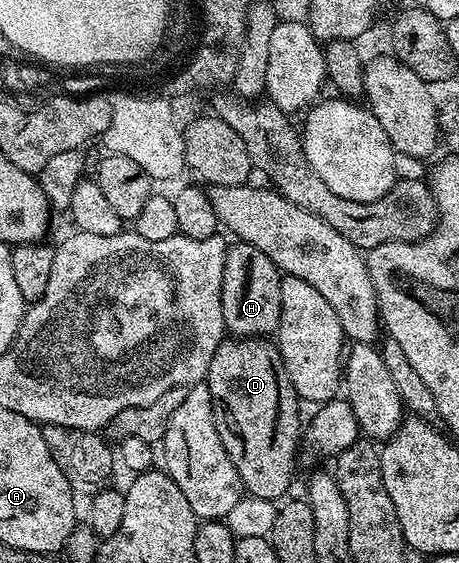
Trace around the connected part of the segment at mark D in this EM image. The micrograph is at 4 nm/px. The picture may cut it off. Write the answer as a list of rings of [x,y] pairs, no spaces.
[[[266,338],[223,339],[212,358],[212,364],[208,366],[204,382],[208,386],[208,394],[212,394],[216,434],[220,434],[220,442],[224,442],[228,458],[232,458],[232,466],[236,466],[236,474],[240,474],[243,489],[256,498],[281,501],[294,480],[294,455],[298,452],[298,444],[300,448],[304,416],[302,420],[298,413],[300,401],[278,353],[277,343]]]

